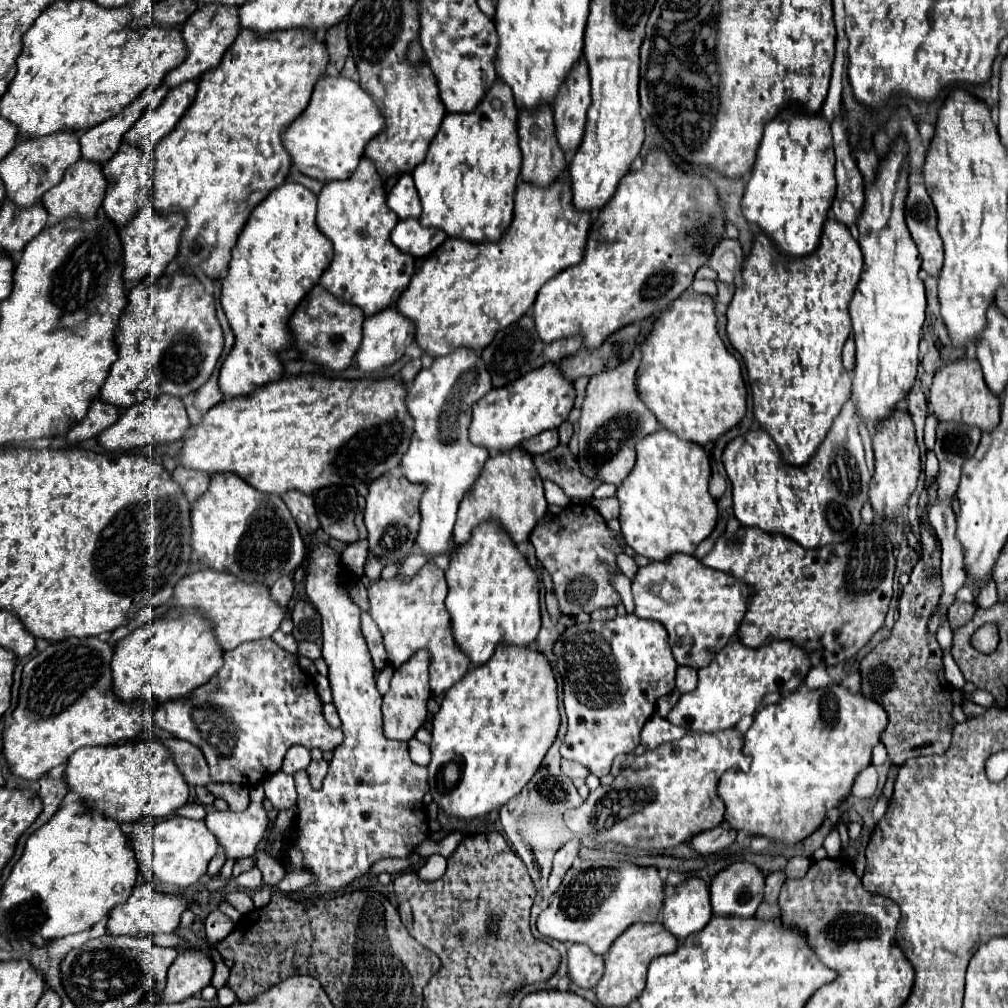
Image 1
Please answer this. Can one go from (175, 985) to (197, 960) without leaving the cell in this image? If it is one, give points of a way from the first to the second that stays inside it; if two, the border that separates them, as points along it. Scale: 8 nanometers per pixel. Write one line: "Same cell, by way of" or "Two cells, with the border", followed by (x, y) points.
Same cell, by way of (174, 969)

